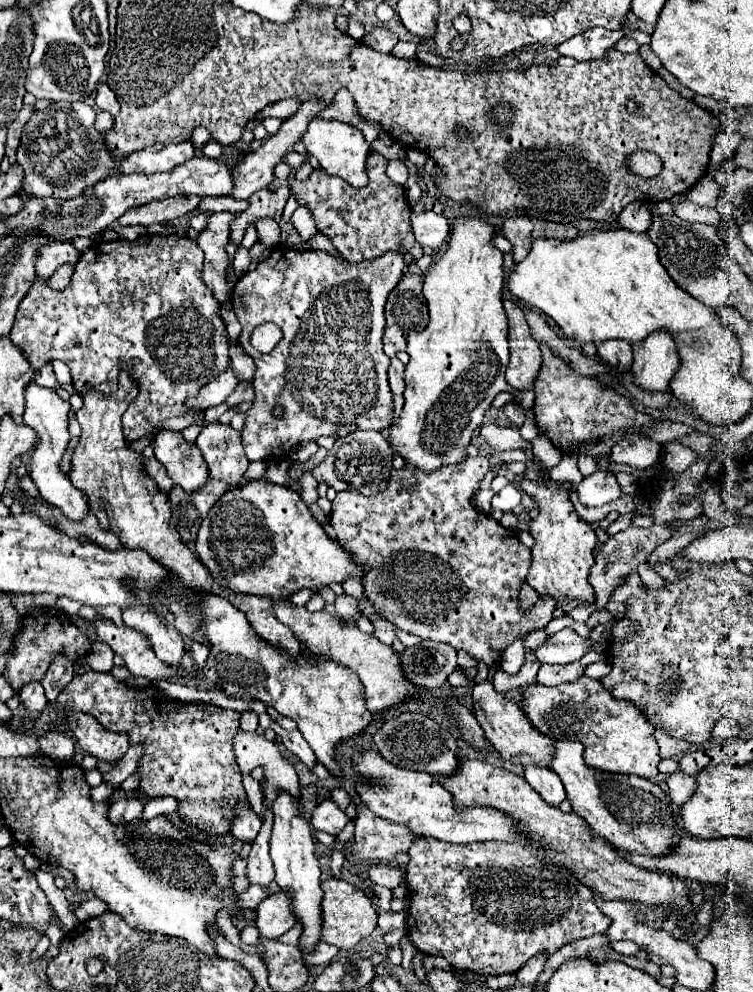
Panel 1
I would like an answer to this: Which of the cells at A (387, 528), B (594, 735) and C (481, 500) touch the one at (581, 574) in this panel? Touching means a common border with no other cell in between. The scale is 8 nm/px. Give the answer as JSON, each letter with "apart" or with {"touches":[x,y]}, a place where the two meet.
{"A":{"touches":[529,567]},"B":"apart","C":"apart"}

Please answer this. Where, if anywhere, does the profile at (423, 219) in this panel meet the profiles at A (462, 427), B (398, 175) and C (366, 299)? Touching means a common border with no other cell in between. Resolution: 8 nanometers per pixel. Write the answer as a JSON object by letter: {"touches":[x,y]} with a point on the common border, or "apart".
{"A":{"touches":[449,234]},"B":"apart","C":"apart"}

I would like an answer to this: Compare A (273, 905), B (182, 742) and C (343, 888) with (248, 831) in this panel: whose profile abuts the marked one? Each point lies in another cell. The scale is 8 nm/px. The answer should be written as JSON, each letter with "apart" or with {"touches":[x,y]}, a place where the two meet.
{"A":"apart","B":{"touches":[235,816]},"C":"apart"}

